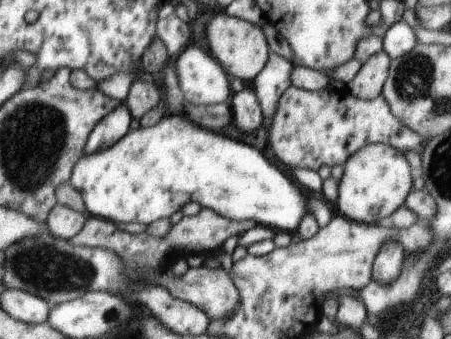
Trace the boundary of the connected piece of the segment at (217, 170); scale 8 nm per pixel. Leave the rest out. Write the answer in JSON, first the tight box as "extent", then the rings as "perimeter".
{"extent":[71,92,308,233],"perimeter":[[[182,92],[164,94],[166,96],[166,114],[152,127],[139,126],[132,129],[118,144],[108,150],[82,156],[74,166],[71,183],[82,193],[88,214],[111,220],[112,222],[137,222],[145,225],[163,223],[172,212],[182,208],[184,202],[196,202],[200,208],[213,210],[224,218],[234,222],[253,220],[259,225],[268,226],[276,232],[292,233],[297,229],[308,210],[308,196],[288,180],[270,160],[264,158],[252,146],[236,142],[222,133],[206,130],[194,122],[184,122],[178,110],[182,108]]]}

